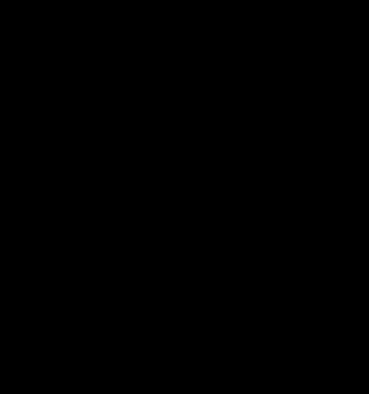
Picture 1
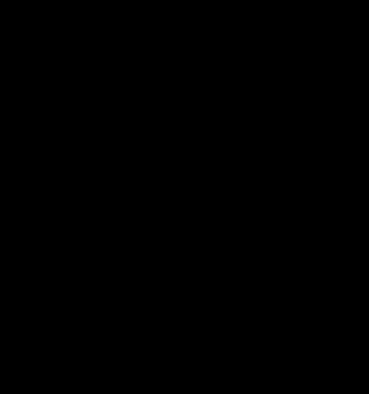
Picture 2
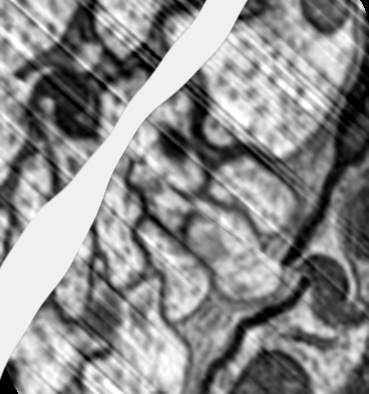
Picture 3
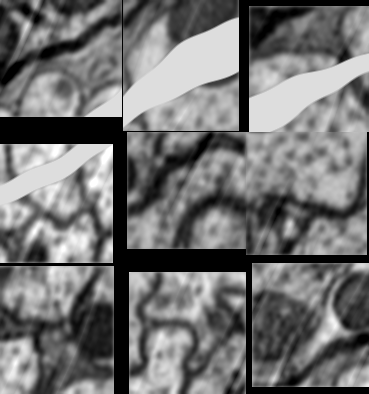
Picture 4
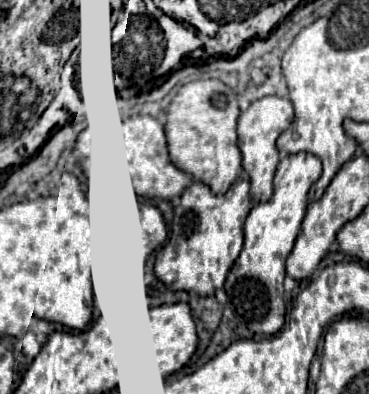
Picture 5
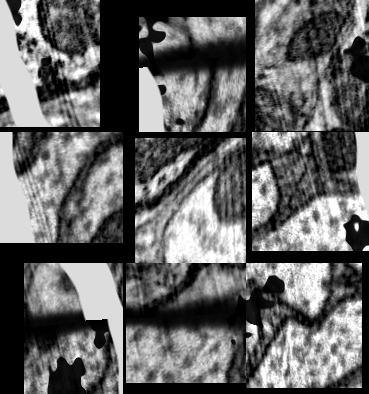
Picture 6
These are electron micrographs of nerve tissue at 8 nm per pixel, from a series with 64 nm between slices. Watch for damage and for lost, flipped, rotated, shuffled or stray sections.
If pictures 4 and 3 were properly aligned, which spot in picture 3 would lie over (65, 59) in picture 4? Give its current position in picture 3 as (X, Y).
(248, 311)

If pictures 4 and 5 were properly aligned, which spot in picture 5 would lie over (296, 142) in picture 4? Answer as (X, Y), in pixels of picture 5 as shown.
(26, 278)

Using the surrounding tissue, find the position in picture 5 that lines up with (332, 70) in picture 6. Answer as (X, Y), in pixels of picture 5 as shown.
(72, 60)

